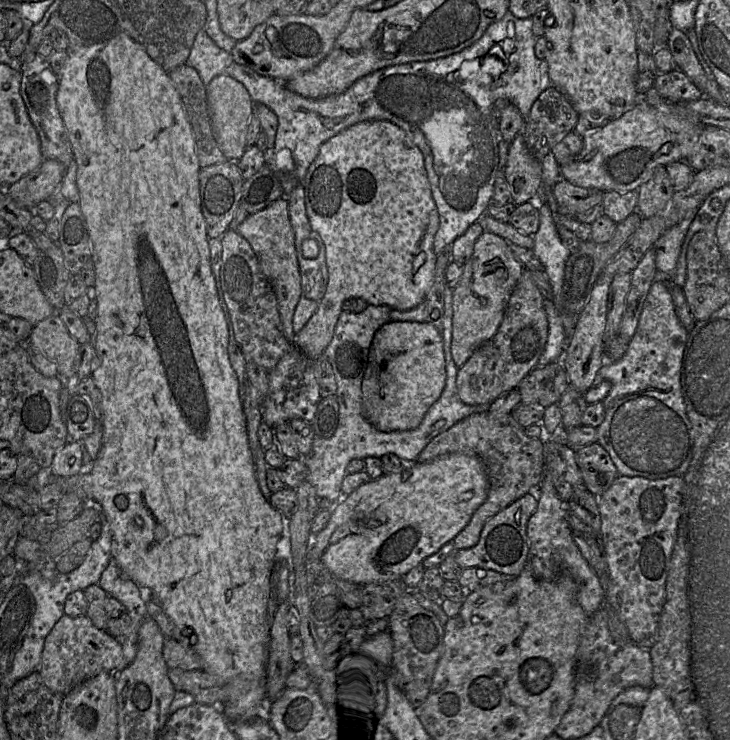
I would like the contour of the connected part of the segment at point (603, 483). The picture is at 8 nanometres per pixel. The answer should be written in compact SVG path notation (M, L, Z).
M598 443L575 450L584 485L595 496L602 495L619 476L608 452Z

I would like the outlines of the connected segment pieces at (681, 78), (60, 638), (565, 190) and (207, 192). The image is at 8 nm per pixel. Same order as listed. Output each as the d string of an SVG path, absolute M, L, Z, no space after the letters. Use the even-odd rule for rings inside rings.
M677 68L657 74L654 89L665 101L671 103L695 101L703 96L702 91Z
M64 615L46 637L39 673L54 693L66 695L83 681L101 672L121 672L126 668L121 641L96 628L87 616Z
M564 179L553 187L559 213L586 225L604 215L603 194L600 190L575 186Z
M237 162L200 169L200 206L209 238L221 238L228 230L240 204L243 182Z

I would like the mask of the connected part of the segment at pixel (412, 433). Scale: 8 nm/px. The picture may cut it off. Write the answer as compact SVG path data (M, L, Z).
M446 283L444 304L451 306L451 339L450 350L444 350L446 366L446 383L439 399L426 412L420 425L412 430L384 432L375 428L366 418L362 403L362 380L367 367L368 353L376 331L390 320L391 308L386 305L368 305L360 312L340 313L335 325L331 341L324 349L323 356L329 362L335 377L337 389L336 397L339 404L339 420L334 434L328 438L314 437L312 451L304 456L308 469L306 481L314 488L319 498L332 501L343 494L341 485L347 474L347 464L355 458L381 458L385 454L395 454L403 460L417 460L420 452L437 435L447 431L460 420L489 410L491 403L481 405L466 405L458 395L456 366L451 352L453 331L453 289Z

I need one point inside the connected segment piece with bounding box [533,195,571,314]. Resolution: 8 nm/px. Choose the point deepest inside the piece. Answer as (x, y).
(553, 254)

